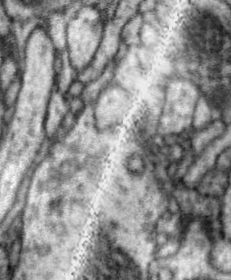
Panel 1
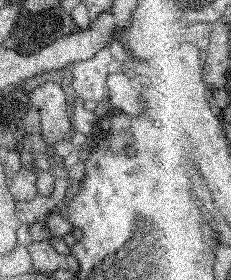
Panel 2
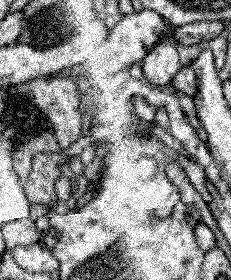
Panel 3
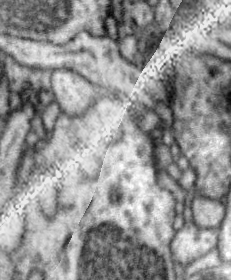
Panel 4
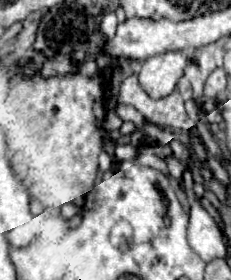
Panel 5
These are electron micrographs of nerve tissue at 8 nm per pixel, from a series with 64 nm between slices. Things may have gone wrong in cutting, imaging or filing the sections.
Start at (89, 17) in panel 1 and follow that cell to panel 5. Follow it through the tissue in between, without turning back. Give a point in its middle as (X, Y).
(160, 73)

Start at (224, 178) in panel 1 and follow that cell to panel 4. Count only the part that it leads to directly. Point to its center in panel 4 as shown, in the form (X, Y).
(201, 89)

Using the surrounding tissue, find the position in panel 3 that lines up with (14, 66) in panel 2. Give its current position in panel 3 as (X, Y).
(27, 64)

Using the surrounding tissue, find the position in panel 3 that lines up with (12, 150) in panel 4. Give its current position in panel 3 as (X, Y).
(220, 131)

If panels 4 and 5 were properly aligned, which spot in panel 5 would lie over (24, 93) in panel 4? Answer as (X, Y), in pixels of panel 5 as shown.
(210, 68)

